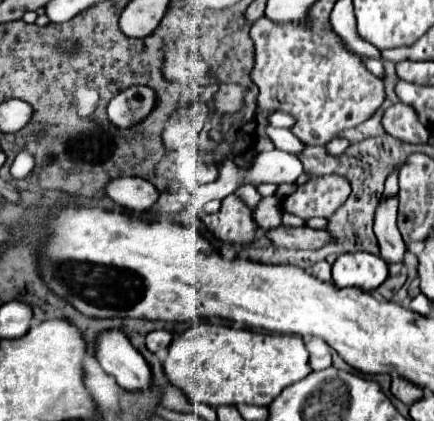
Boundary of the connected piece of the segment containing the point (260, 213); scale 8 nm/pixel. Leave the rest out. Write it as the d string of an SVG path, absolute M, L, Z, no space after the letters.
M265 197L259 207L253 211L255 215L255 221L259 225L259 231L265 231L265 229L271 229L273 225L279 225L281 223L281 217L283 217L283 203L279 197Z

